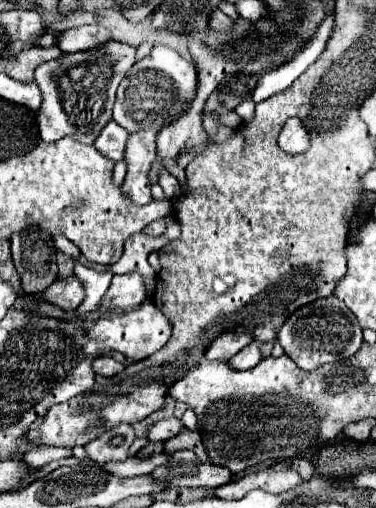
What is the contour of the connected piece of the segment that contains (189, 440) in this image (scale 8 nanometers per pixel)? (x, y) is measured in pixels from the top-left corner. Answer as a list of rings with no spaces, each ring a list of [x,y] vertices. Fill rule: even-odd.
[[[181,429],[179,435],[171,437],[165,441],[165,451],[173,453],[173,451],[181,451],[181,449],[191,449],[201,461],[209,461],[209,457],[205,455],[201,437],[197,431],[189,431],[189,429]]]

